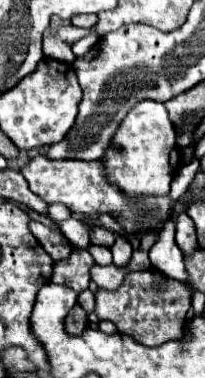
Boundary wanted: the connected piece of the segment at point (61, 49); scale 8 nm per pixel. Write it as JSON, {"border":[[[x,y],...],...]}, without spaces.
{"border":[[[63,25],[59,27],[59,31],[55,35],[47,35],[43,37],[42,50],[47,58],[72,64],[75,55],[72,52],[72,46],[75,41],[79,41],[81,37],[85,37],[87,33],[91,33],[93,29],[81,29],[75,25]]]}

